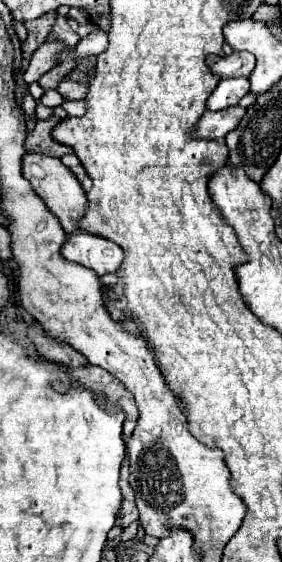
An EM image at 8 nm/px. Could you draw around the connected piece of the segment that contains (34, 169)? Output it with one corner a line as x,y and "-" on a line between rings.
26,153
22,157
22,175
30,181
36,195
44,199
46,207
60,219
60,225
68,235
74,231
80,231
78,225
80,225
80,219
86,209
86,195
84,195
84,189
80,187
80,183
76,181
76,177
72,175
72,171
68,167
64,167
60,159
48,157
42,153

